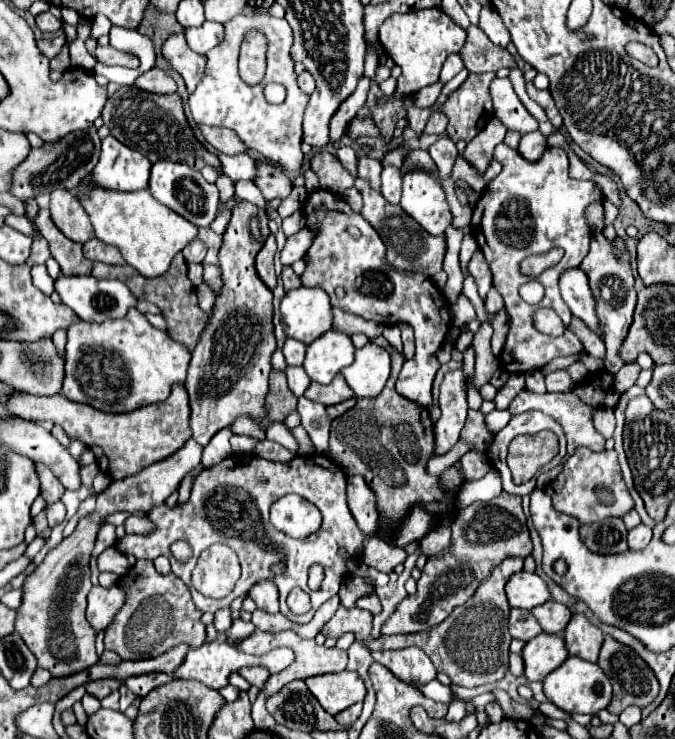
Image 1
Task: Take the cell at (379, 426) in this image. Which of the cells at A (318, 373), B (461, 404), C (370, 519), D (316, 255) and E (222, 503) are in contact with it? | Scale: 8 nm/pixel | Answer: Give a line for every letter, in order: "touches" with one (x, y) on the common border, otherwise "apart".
A: apart
B: touches (433, 439)
C: touches (370, 488)
D: touches (401, 393)
E: touches (338, 464)

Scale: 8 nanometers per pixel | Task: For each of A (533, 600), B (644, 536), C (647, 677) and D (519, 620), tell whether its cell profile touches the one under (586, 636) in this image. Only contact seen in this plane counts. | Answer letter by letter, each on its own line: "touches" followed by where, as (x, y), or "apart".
A: apart
B: apart
C: touches (600, 648)
D: apart

